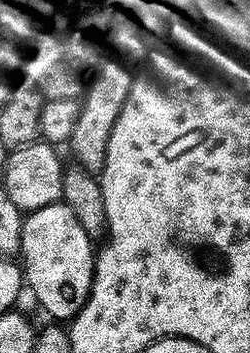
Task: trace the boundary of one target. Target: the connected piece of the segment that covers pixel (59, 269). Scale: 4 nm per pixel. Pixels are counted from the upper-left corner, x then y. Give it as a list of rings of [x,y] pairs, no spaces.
[[[61,201],[35,207],[32,212],[24,218],[19,246],[26,290],[35,294],[36,301],[55,318],[52,320],[70,321],[85,305],[91,292],[96,248],[91,248],[93,241],[85,229],[81,229],[81,221],[73,217],[73,209]]]

